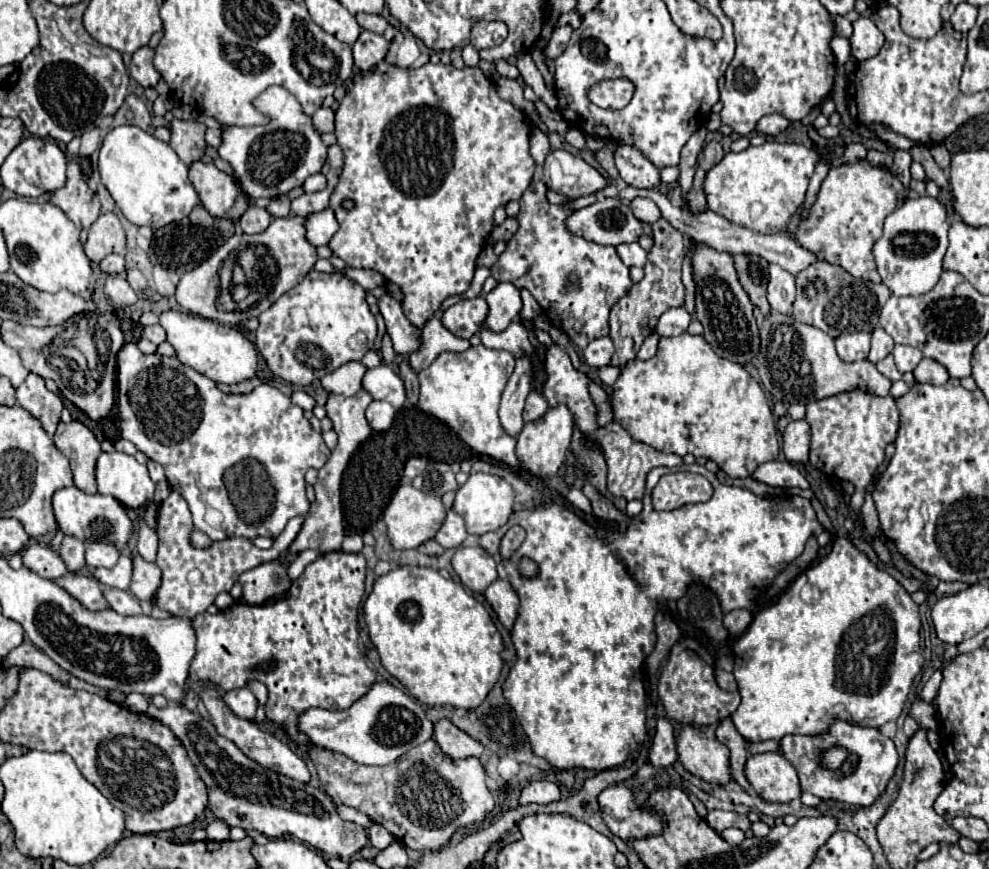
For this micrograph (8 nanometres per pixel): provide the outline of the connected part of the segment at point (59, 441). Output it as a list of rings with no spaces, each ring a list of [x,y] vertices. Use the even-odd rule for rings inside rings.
[[[71,420],[69,424],[61,422],[57,426],[53,440],[59,452],[71,464],[75,486],[87,494],[97,494],[95,464],[101,454],[101,446],[95,440],[93,432],[85,424]]]

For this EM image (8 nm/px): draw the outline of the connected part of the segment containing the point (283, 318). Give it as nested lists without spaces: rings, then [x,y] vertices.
[[[311,270],[311,274],[307,274],[307,278],[299,286],[285,292],[269,310],[259,314],[259,328],[255,334],[255,344],[271,372],[289,384],[307,386],[337,370],[345,362],[361,360],[363,354],[373,346],[373,340],[377,336],[377,324],[365,302],[365,290],[357,282],[345,278],[343,274],[323,274]]]

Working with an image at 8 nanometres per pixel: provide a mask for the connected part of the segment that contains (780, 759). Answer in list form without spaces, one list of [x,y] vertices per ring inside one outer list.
[[[781,752],[749,756],[745,776],[755,792],[769,802],[791,802],[801,794],[797,770]]]

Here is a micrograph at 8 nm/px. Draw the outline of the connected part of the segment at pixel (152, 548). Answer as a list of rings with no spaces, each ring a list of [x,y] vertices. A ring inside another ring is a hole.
[[[139,516],[139,542],[137,542],[137,552],[143,560],[147,562],[155,562],[155,556],[157,556],[157,544],[159,544],[159,538],[157,538],[157,532],[151,530],[143,518]]]

